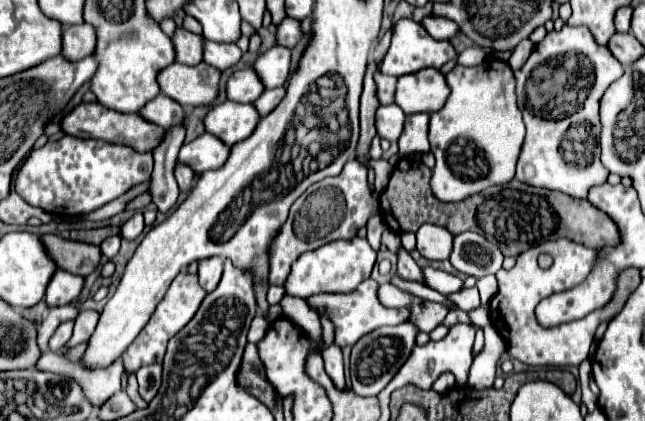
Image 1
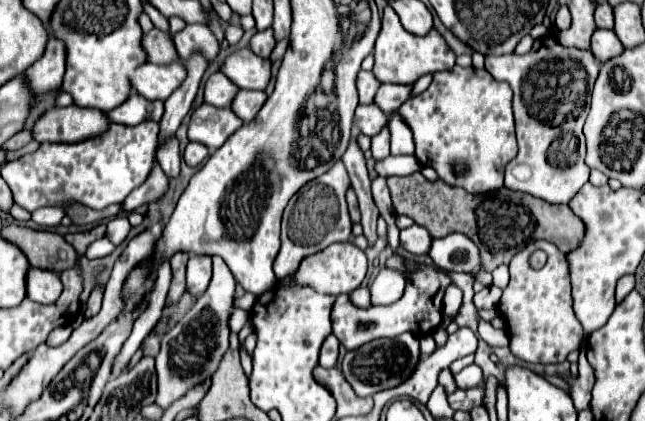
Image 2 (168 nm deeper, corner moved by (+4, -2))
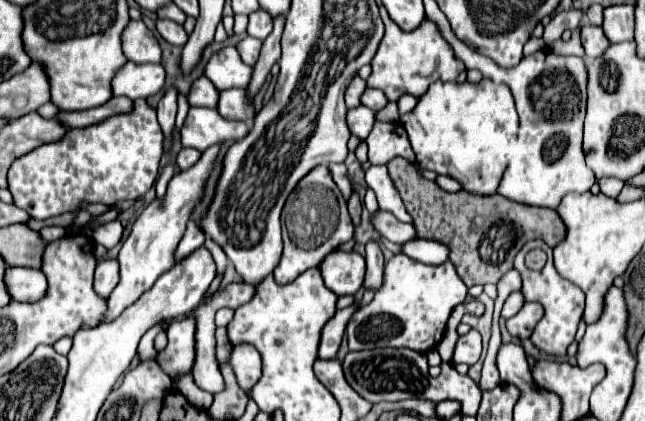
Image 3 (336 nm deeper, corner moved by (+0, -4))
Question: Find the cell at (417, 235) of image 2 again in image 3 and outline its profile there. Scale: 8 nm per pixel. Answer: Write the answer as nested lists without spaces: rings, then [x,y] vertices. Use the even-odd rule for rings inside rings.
[[[377,210],[371,216],[371,224],[373,228],[387,240],[395,242],[395,244],[403,244],[409,240],[415,240],[415,230],[411,224],[403,224],[399,222],[391,212],[387,210]]]

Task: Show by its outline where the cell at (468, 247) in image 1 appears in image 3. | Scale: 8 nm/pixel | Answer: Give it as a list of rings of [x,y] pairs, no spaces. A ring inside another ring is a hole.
[[[415,238],[411,242],[405,242],[401,246],[401,252],[413,260],[425,262],[425,264],[437,264],[437,262],[447,262],[449,252],[445,250],[445,246],[431,242],[431,240],[421,240]]]

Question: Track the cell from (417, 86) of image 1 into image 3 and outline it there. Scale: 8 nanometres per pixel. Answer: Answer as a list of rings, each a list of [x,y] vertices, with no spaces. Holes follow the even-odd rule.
[[[367,88],[363,94],[361,94],[361,104],[371,108],[373,112],[381,110],[385,104],[387,104],[387,98],[385,94],[381,94],[381,90],[375,90],[375,88]]]

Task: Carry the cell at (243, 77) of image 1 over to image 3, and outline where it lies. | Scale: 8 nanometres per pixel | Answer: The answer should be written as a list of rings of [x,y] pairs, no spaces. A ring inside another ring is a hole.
[[[197,78],[191,84],[191,90],[187,94],[189,106],[201,106],[201,108],[217,108],[217,88],[205,78]]]

